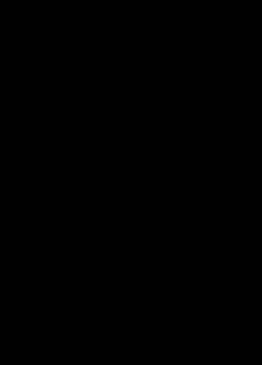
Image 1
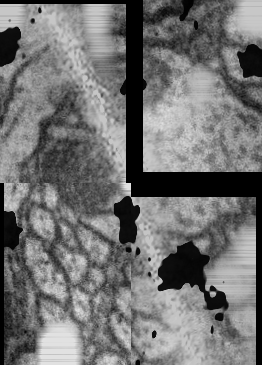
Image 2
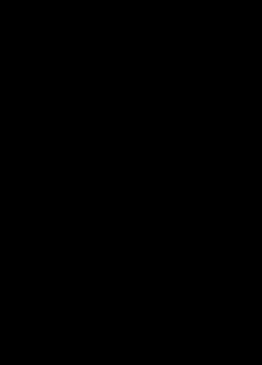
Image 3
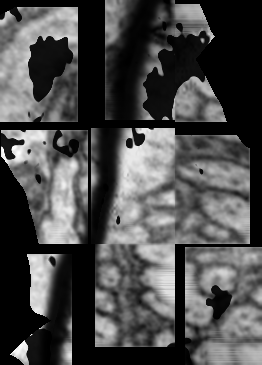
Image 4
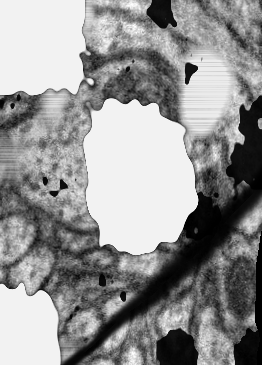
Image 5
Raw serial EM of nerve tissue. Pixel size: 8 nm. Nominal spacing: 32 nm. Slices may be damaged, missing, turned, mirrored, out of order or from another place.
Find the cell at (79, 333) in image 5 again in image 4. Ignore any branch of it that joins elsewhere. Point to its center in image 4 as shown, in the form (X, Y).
(216, 280)

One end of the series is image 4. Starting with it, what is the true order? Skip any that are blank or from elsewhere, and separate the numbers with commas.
4, 2, 5

